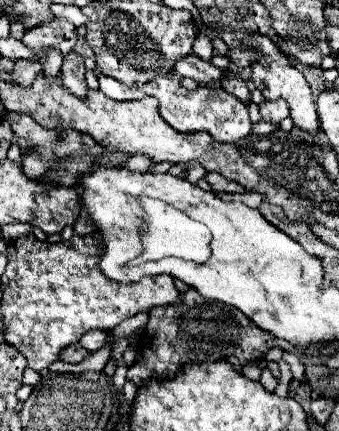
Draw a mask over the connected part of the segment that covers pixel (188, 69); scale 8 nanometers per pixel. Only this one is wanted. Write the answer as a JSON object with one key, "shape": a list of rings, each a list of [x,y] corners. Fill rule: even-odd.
{"shape":[[[188,55],[188,57],[184,57],[184,61],[178,61],[176,63],[174,77],[176,79],[190,77],[190,79],[198,81],[200,85],[206,85],[210,81],[222,81],[224,79],[224,73],[222,73],[222,69],[216,69],[212,63],[202,61],[196,55]]]}

